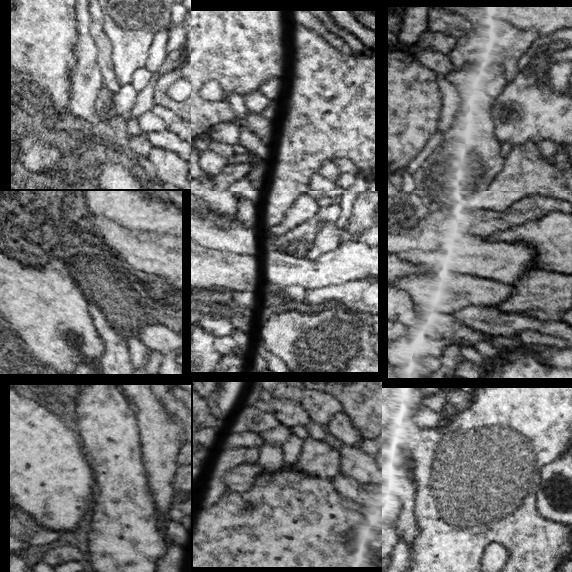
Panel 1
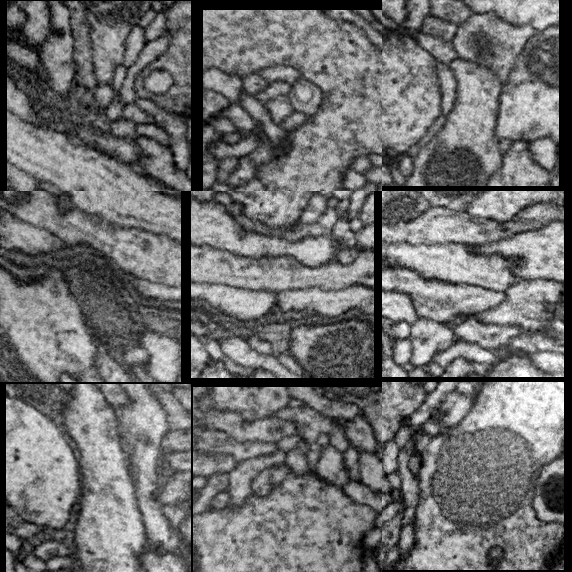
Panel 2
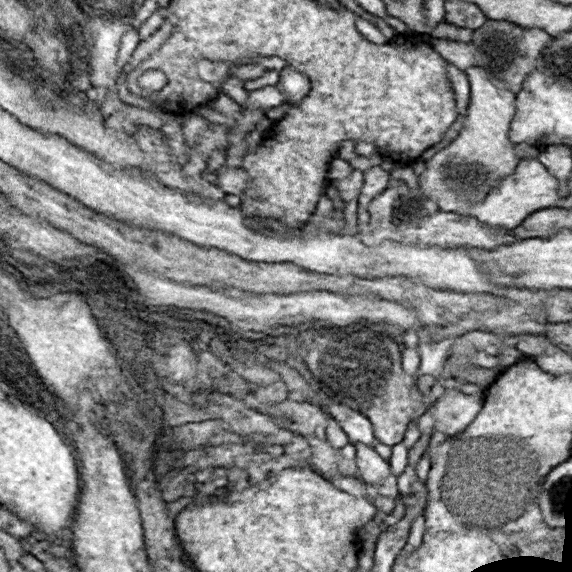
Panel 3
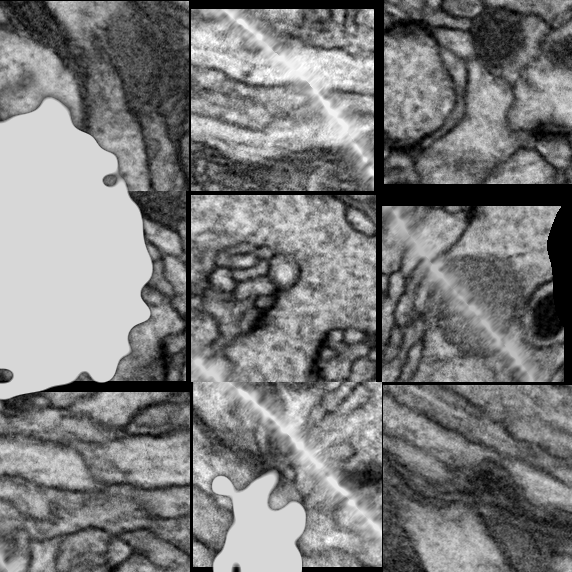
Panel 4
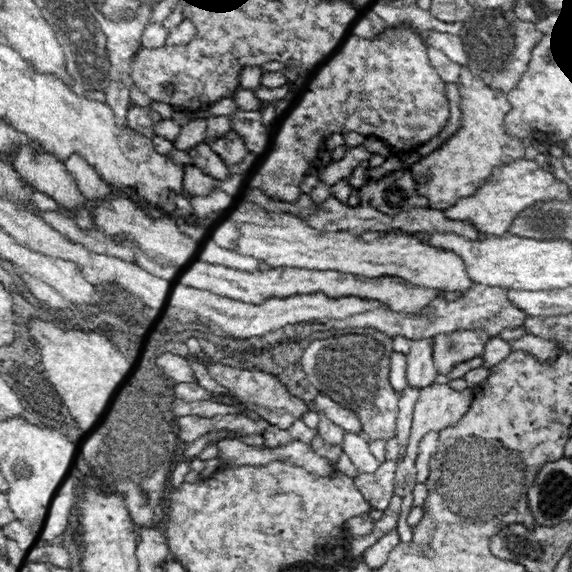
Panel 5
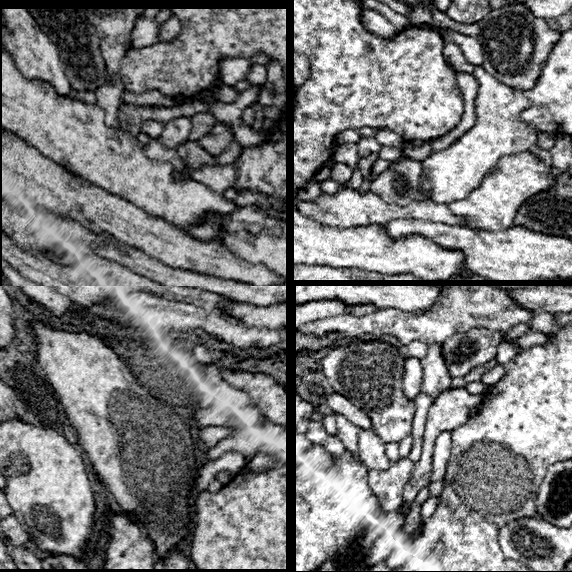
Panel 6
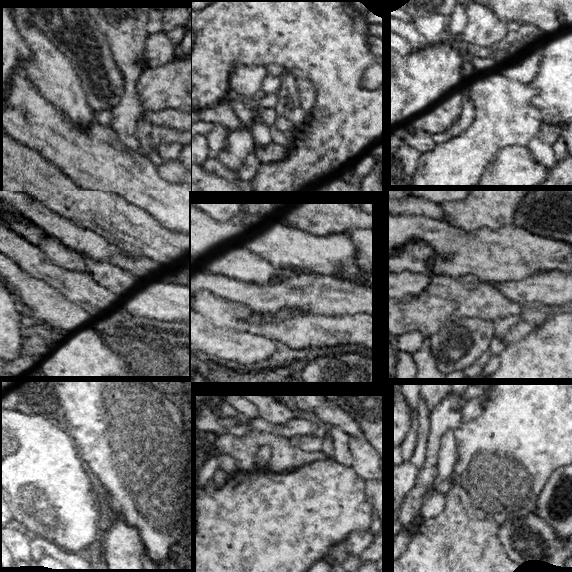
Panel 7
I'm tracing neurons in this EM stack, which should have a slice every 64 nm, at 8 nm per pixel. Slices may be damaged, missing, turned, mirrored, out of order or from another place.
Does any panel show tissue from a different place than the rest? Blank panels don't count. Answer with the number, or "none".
none

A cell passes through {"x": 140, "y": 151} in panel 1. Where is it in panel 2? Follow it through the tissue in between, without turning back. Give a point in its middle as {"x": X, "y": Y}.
{"x": 123, "y": 129}

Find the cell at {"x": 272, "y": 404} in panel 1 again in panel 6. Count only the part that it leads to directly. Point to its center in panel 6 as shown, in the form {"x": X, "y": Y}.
{"x": 280, "y": 408}

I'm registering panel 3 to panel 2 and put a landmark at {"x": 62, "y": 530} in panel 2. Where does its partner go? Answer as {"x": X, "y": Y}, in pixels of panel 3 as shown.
{"x": 57, "y": 528}

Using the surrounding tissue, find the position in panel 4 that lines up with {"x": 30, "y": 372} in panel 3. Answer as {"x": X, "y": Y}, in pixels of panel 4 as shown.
{"x": 418, "y": 571}

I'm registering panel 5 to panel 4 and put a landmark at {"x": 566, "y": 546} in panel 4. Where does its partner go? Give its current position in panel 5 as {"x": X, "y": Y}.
{"x": 168, "y": 341}

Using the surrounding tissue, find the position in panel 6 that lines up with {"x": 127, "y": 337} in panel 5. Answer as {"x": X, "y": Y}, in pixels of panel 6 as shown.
{"x": 119, "y": 328}

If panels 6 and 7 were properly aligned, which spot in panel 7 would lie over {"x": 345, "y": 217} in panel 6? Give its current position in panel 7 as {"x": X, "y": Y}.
{"x": 321, "y": 224}

